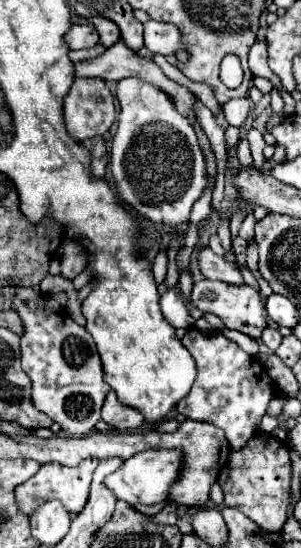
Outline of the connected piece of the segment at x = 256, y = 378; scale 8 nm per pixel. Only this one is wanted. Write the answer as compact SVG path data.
M187 329L181 339L187 351L197 361L197 379L187 397L177 405L177 411L187 419L207 421L221 427L233 449L241 449L249 437L257 431L261 417L267 413L269 401L277 395L277 387L269 377L263 363L247 355L237 343L229 341L225 335L209 335L199 329Z

